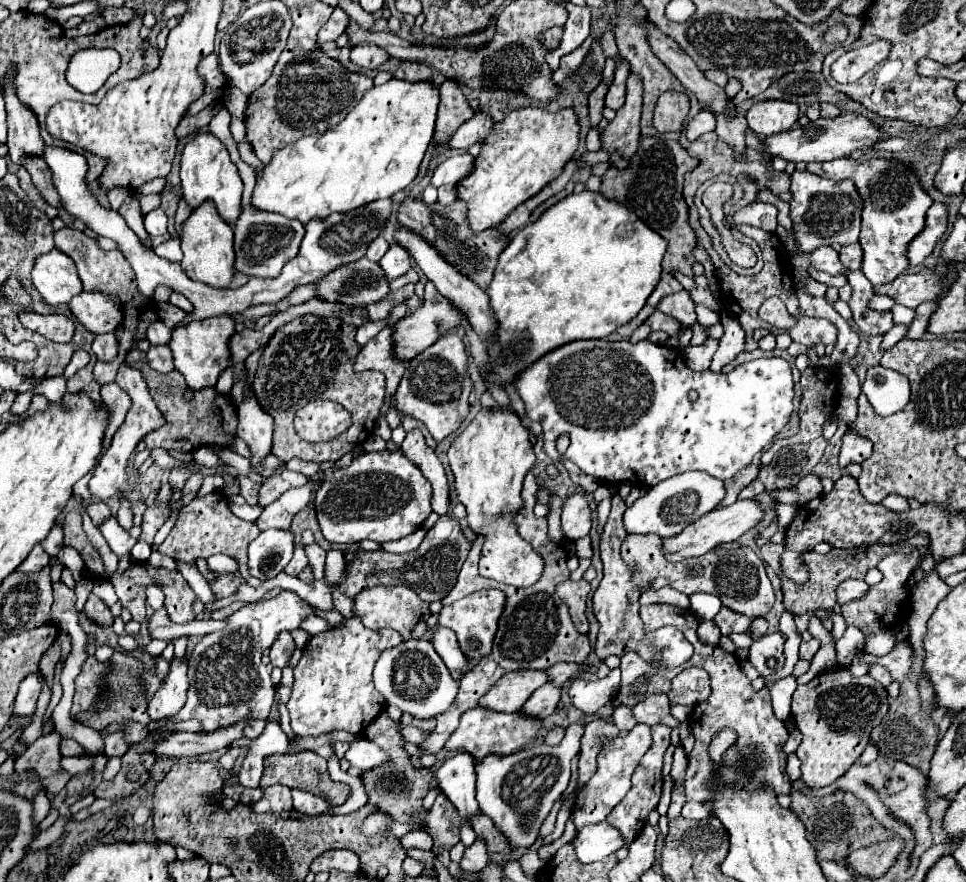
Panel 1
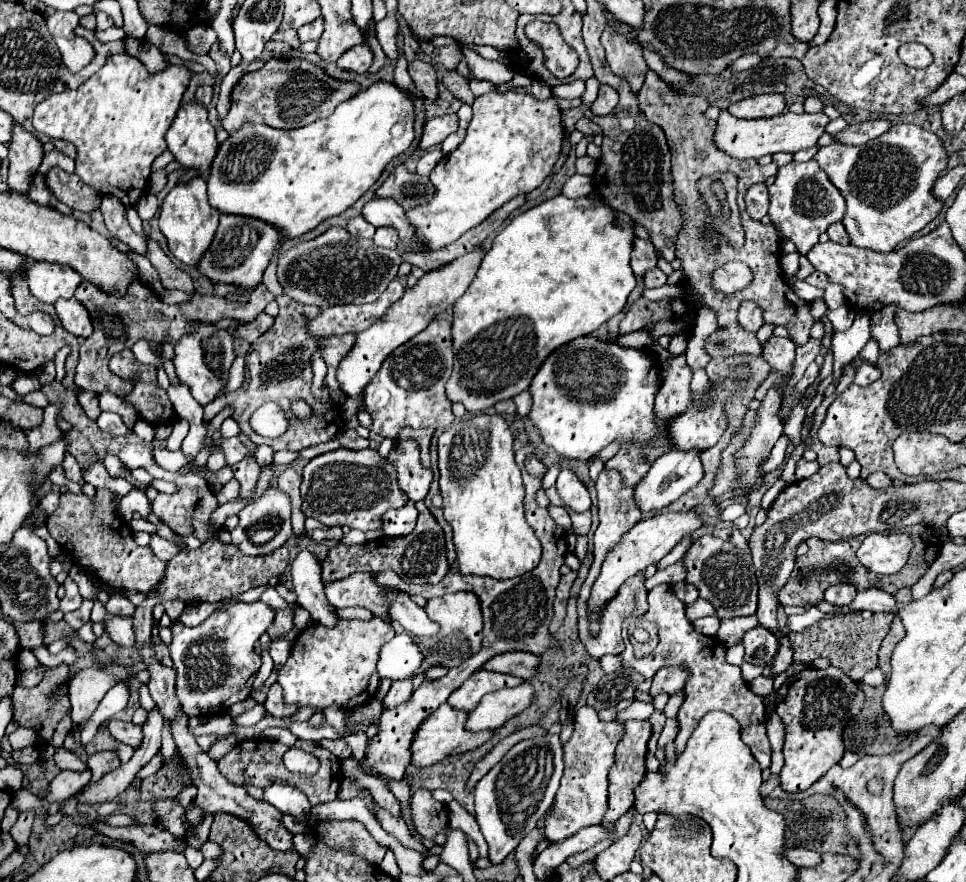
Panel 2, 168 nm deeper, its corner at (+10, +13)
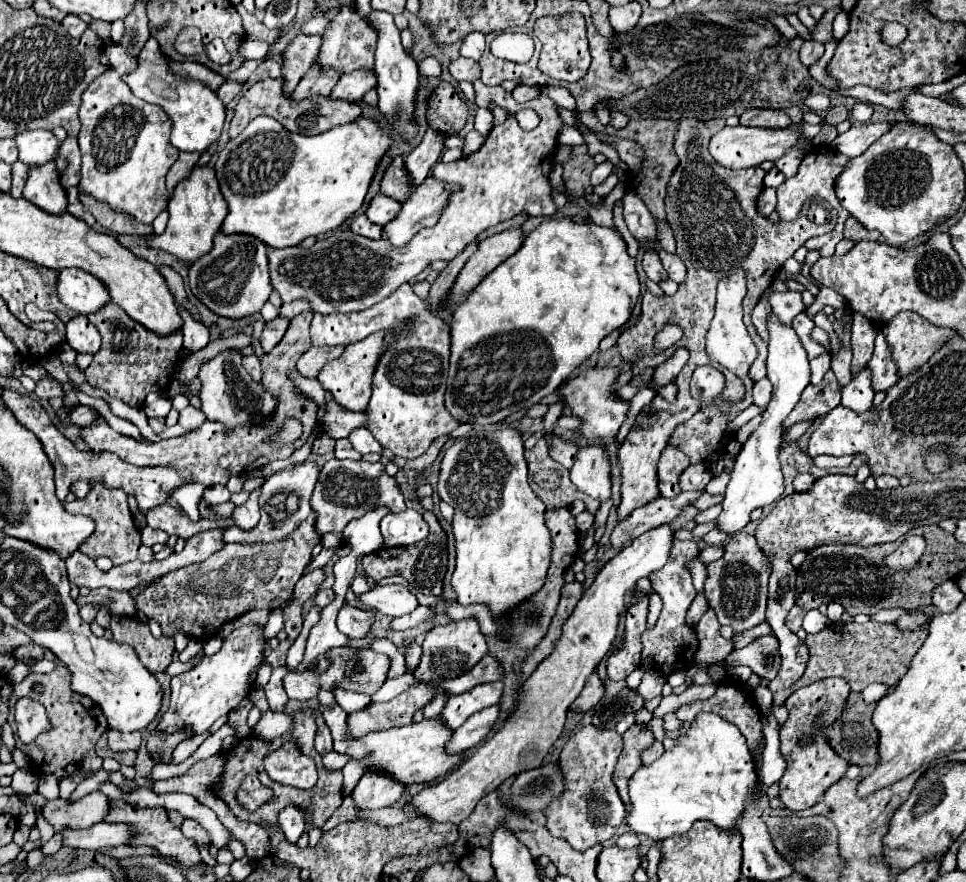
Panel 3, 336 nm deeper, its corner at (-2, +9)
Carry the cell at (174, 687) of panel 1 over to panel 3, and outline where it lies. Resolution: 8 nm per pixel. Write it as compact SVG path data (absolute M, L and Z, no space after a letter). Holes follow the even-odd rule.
M102 792L86 794L84 798L76 802L68 802L64 798L50 800L42 808L42 816L54 826L54 830L60 830L64 826L68 828L88 828L92 824L102 822L110 812L110 800Z

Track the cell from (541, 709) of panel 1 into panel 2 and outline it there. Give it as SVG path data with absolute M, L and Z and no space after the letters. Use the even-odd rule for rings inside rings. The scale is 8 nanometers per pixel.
M526 682L516 688L496 690L484 696L480 704L472 712L468 712L464 728L470 732L494 730L502 726L508 718L526 710L530 702L532 702L532 686Z

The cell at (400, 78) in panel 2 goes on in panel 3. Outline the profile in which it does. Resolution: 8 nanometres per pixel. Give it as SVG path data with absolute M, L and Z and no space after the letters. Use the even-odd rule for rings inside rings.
M428 126L420 146L412 150L412 154L406 156L406 170L410 172L410 178L414 184L420 184L426 180L428 170L438 162L442 150L444 150L444 140L448 134L436 132L432 126Z

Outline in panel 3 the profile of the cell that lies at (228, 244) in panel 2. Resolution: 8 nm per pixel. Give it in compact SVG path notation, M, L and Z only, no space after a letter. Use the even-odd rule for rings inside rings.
M218 234L212 252L190 266L190 290L212 312L226 318L244 318L260 312L272 294L268 250L262 240L246 234Z

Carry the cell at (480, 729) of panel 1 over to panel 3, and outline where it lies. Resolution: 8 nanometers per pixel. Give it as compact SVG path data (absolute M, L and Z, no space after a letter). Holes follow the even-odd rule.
M320 706L320 710L332 732L336 752L350 754L352 758L362 758L366 752L372 752L372 758L370 758L366 770L370 770L370 768L384 770L404 784L414 784L414 782L430 784L430 782L446 776L454 766L458 766L464 760L464 754L452 756L446 752L446 744L450 742L454 730L444 722L442 714L438 714L436 718L424 718L420 722L412 722L402 728L388 728L388 730L380 730L380 732L370 732L362 738L354 738L348 734L346 712L340 706L336 706L332 710Z

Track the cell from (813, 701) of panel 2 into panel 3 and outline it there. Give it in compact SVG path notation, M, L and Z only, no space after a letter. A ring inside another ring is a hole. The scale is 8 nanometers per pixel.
M824 678L810 686L798 688L786 700L788 720L780 728L780 748L784 758L788 760L788 768L780 780L780 800L792 812L814 806L822 798L822 794L846 774L850 766L848 760L842 760L834 752L826 738L826 726L842 718L844 706L848 704L848 694L850 686L844 678Z

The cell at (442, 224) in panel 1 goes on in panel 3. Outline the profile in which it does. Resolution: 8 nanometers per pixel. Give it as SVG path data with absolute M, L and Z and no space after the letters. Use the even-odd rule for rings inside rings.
M396 156L392 160L392 164L386 170L386 176L384 176L380 186L382 186L380 192L384 196L390 196L390 198L394 198L398 202L406 202L416 192L416 186L412 184L410 174L408 174L408 170L404 166L404 160L400 156Z

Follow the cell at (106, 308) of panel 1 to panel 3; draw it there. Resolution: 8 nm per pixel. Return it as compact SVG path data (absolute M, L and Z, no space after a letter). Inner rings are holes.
M84 314L74 316L66 324L66 340L76 352L96 354L100 348L100 332Z

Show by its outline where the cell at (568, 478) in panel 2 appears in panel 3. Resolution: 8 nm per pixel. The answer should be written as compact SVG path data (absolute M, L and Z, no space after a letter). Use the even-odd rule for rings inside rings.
M600 446L582 448L576 454L576 462L570 468L570 478L580 492L592 496L594 500L606 502L610 498L610 464Z

